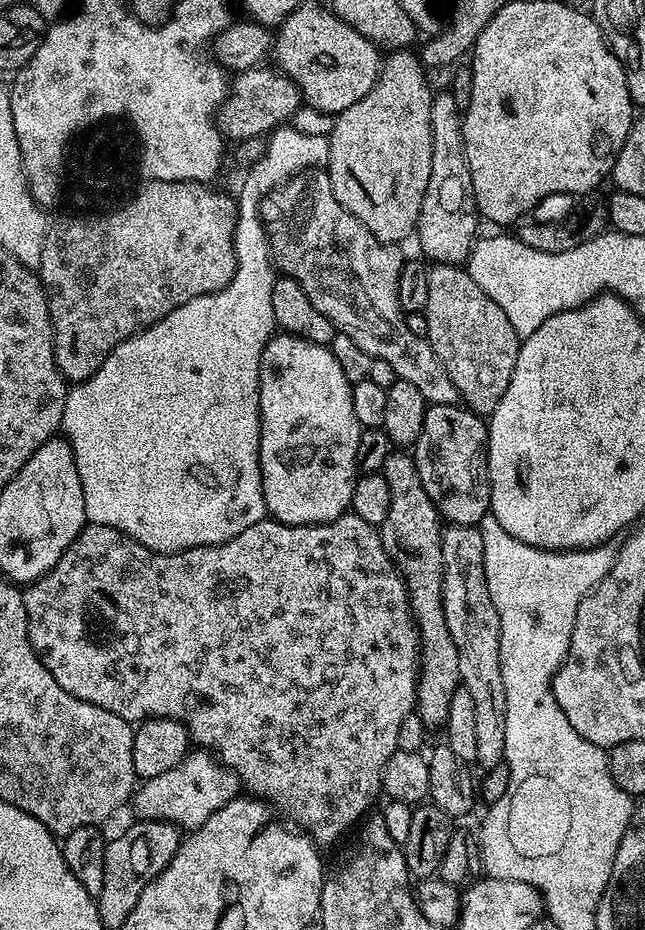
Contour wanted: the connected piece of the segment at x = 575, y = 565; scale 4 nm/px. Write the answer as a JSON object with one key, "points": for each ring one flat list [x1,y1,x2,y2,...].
{"points":[[490,514,481,518,478,525,484,543,484,573,486,586,490,590,490,602,498,610,500,623,500,661,502,662,502,686,512,694,510,702,520,706,520,688,538,684,552,686,557,670,562,666,570,650,570,638,574,634,574,618,578,606,610,574,616,565,615,543,600,544,596,548,571,548,569,552,551,552,545,548,535,548,514,534,506,534,502,526]]}

